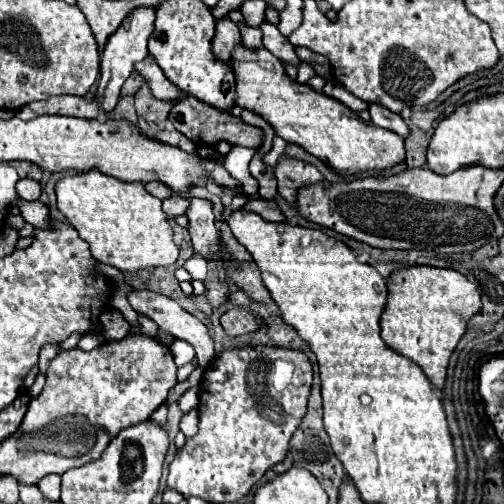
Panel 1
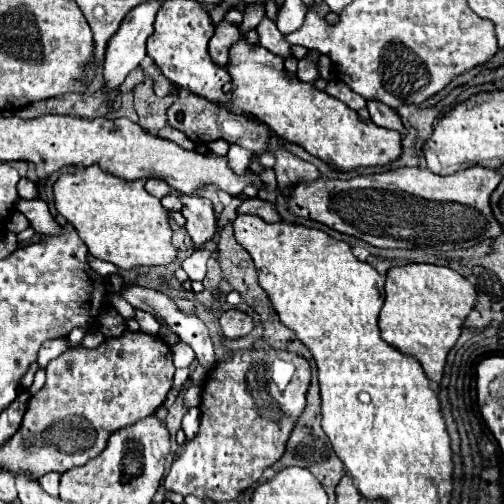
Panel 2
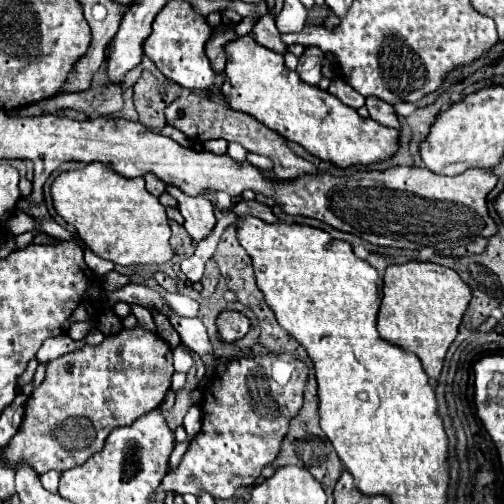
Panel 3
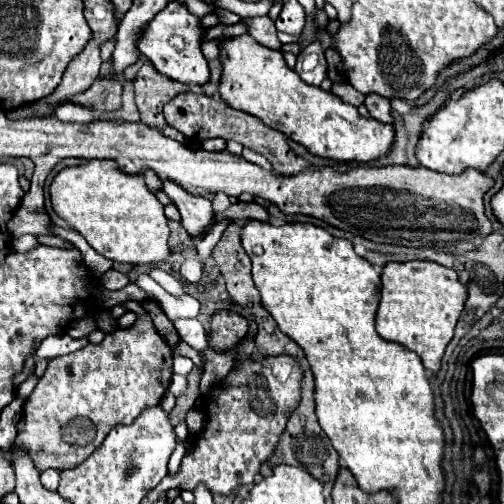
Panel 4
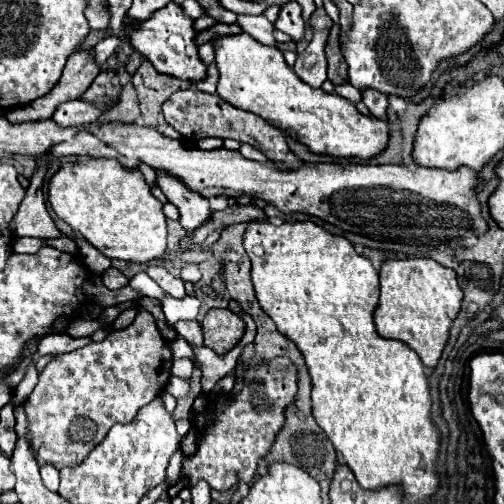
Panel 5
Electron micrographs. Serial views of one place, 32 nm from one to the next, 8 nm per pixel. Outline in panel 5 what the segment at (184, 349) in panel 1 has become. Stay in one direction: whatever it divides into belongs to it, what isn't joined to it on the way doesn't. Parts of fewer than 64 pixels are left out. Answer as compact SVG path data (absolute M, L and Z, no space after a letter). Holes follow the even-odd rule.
M176 358L174 366L172 366L172 376L180 376L180 378L188 380L192 370L194 370L194 364L190 358Z

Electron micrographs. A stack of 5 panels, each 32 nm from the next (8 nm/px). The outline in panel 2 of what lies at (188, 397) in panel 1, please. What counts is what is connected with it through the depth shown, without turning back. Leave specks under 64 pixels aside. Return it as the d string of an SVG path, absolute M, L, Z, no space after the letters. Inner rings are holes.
M193 386L186 390L184 394L184 403L187 409L191 407L198 407L201 402L202 386Z

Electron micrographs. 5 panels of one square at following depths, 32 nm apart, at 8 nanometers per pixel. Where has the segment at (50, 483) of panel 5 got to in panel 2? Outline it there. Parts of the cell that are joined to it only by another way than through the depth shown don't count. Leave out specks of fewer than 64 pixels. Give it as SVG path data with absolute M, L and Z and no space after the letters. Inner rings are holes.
M50 472L40 478L42 490L50 492L50 496L58 496L58 482L60 482L60 474L56 474L56 472Z

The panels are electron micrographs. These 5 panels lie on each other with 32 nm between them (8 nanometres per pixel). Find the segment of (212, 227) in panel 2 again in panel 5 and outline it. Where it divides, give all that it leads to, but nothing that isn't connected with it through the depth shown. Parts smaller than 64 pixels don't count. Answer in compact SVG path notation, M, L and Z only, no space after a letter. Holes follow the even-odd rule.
M158 174L158 186L166 194L166 198L180 210L180 224L188 232L194 232L196 228L200 228L200 224L206 224L208 216L212 216L208 198L198 196L196 192L190 192L174 176Z

